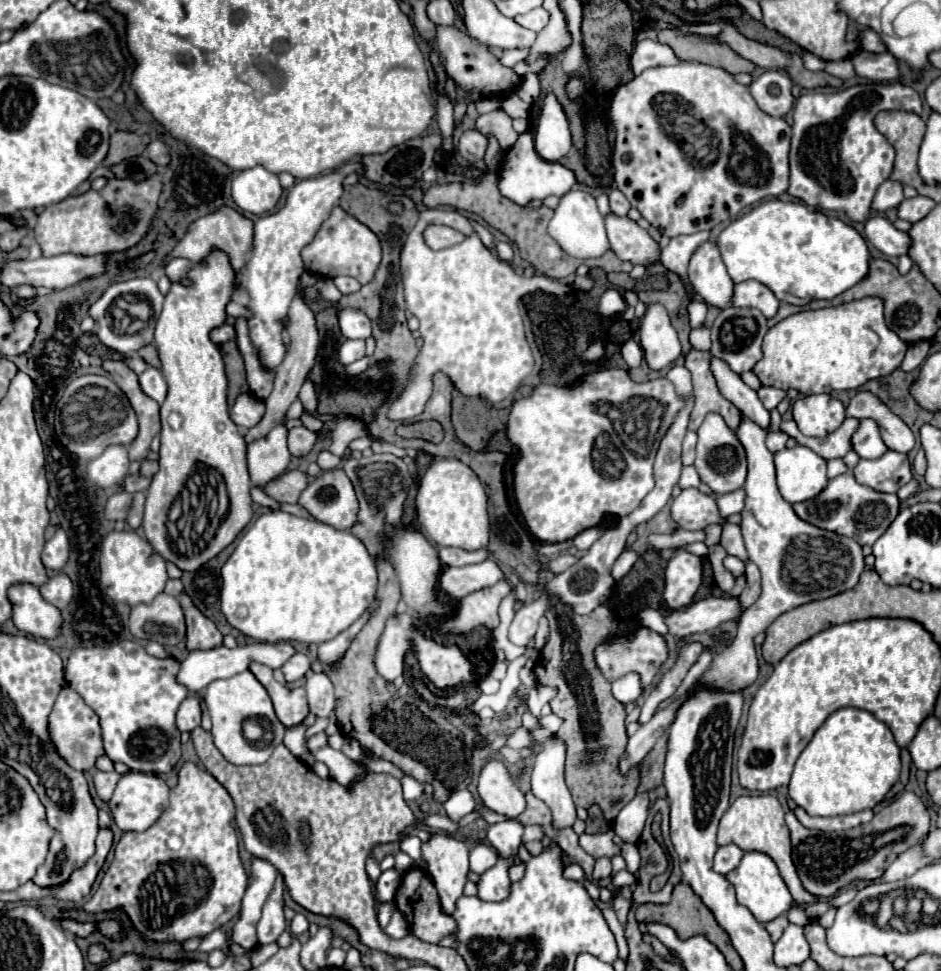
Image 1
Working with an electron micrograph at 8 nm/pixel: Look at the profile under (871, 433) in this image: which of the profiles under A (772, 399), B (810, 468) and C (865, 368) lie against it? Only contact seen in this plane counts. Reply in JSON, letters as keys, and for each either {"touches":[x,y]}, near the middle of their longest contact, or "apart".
{"A":"apart","B":"apart","C":"apart"}

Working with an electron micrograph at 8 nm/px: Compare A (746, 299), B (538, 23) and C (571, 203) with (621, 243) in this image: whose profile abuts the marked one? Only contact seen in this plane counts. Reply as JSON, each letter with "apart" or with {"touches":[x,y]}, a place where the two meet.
{"A":"apart","B":"apart","C":{"touches":[606,234]}}

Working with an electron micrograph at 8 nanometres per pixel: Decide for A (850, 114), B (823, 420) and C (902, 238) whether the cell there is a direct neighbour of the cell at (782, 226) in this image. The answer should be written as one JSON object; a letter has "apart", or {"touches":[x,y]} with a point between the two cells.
{"A":{"touches":[814,208]},"B":"apart","C":{"touches":[863,236]}}

